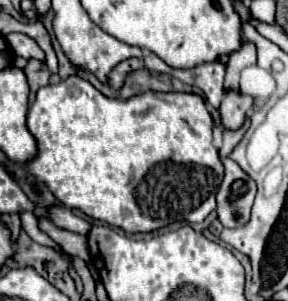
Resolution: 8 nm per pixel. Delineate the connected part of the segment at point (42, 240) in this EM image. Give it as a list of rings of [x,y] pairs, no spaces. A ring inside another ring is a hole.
[[[20,213],[20,219],[22,219],[22,227],[24,227],[24,231],[26,231],[36,243],[40,243],[40,245],[48,245],[48,247],[54,247],[54,249],[60,251],[60,247],[58,247],[46,233],[42,233],[42,231],[38,229],[38,221],[36,221],[34,213]]]

